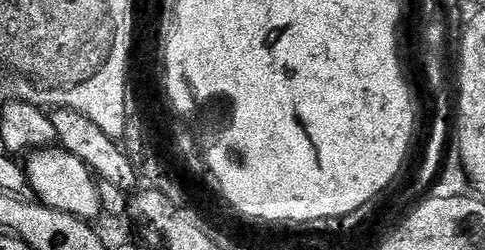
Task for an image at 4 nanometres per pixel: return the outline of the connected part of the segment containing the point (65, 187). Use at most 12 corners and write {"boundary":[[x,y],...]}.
{"boundary":[[58,144],[31,150],[33,197],[83,220],[103,217],[95,173]]}

